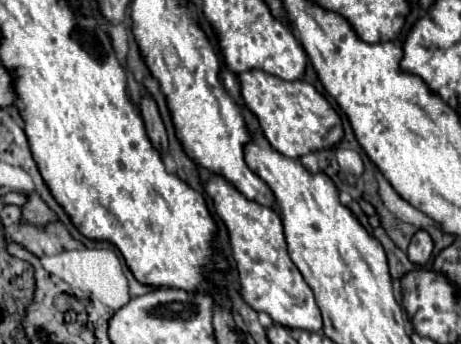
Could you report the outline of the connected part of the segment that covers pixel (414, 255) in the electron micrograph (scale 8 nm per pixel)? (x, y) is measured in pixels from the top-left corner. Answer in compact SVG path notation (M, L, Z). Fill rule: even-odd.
M417 231L409 243L407 255L415 265L425 265L433 253L433 241L427 231Z

